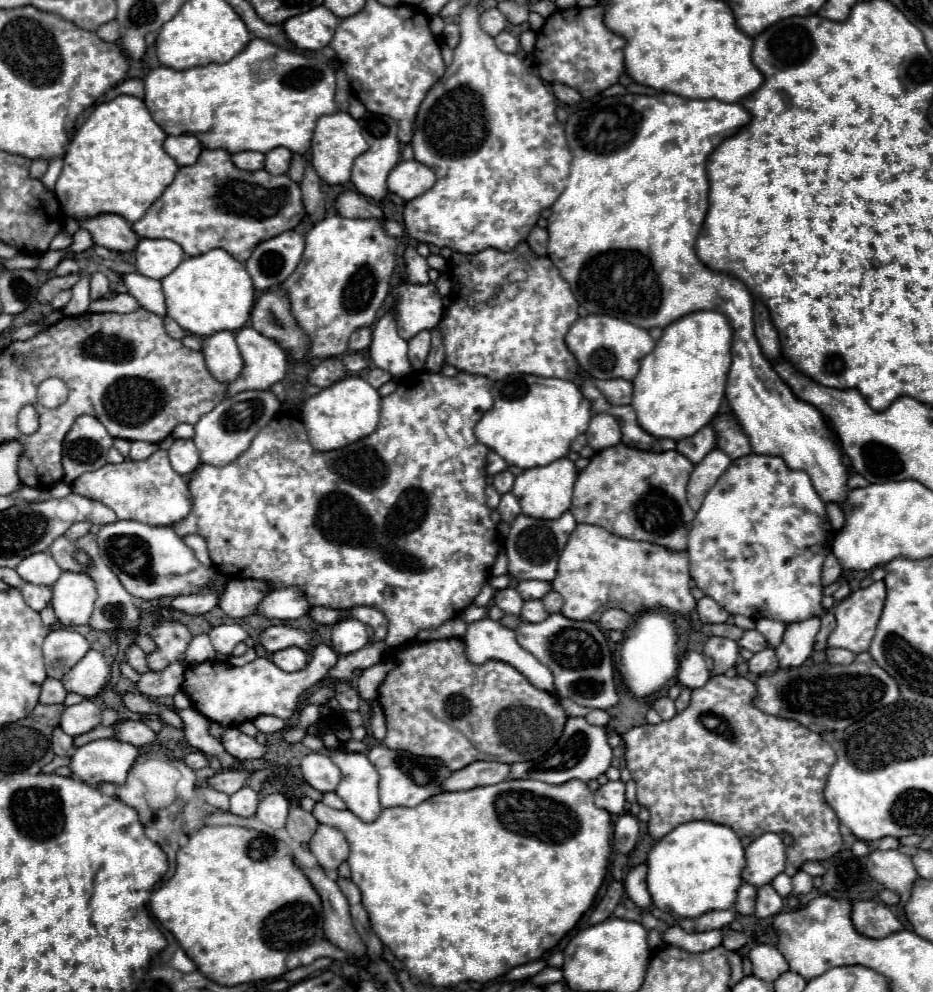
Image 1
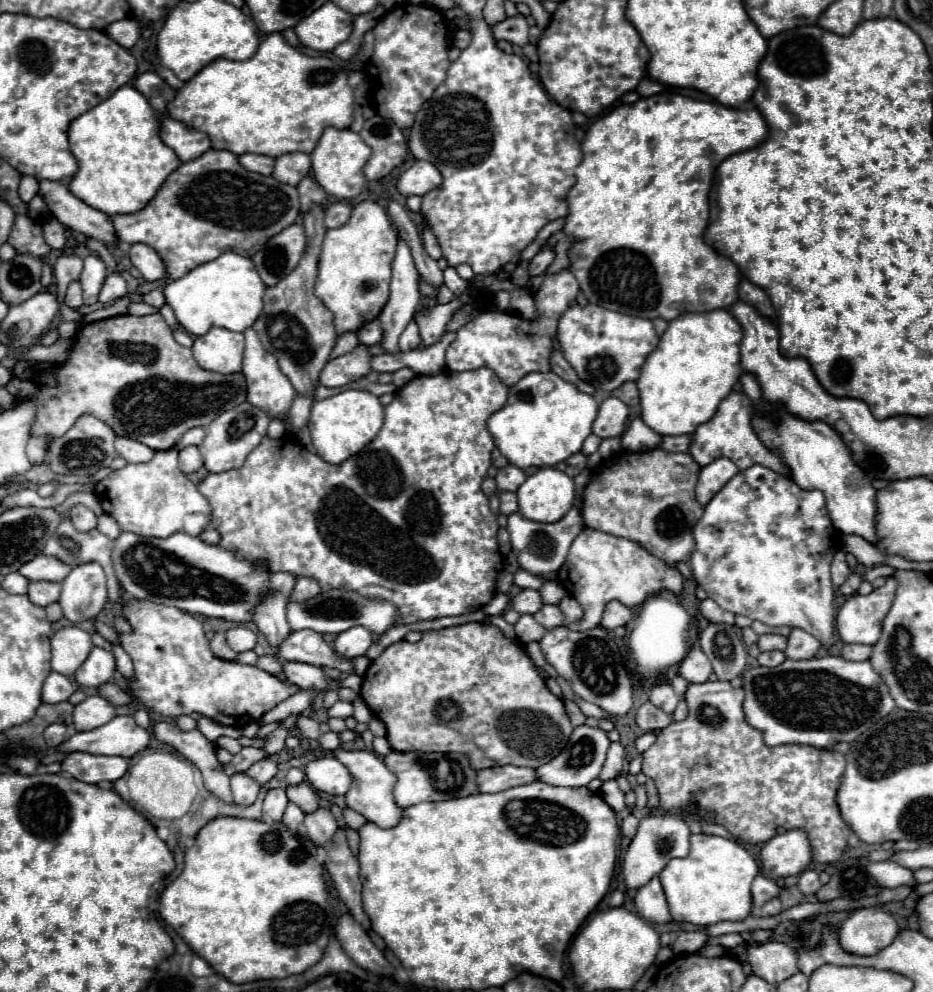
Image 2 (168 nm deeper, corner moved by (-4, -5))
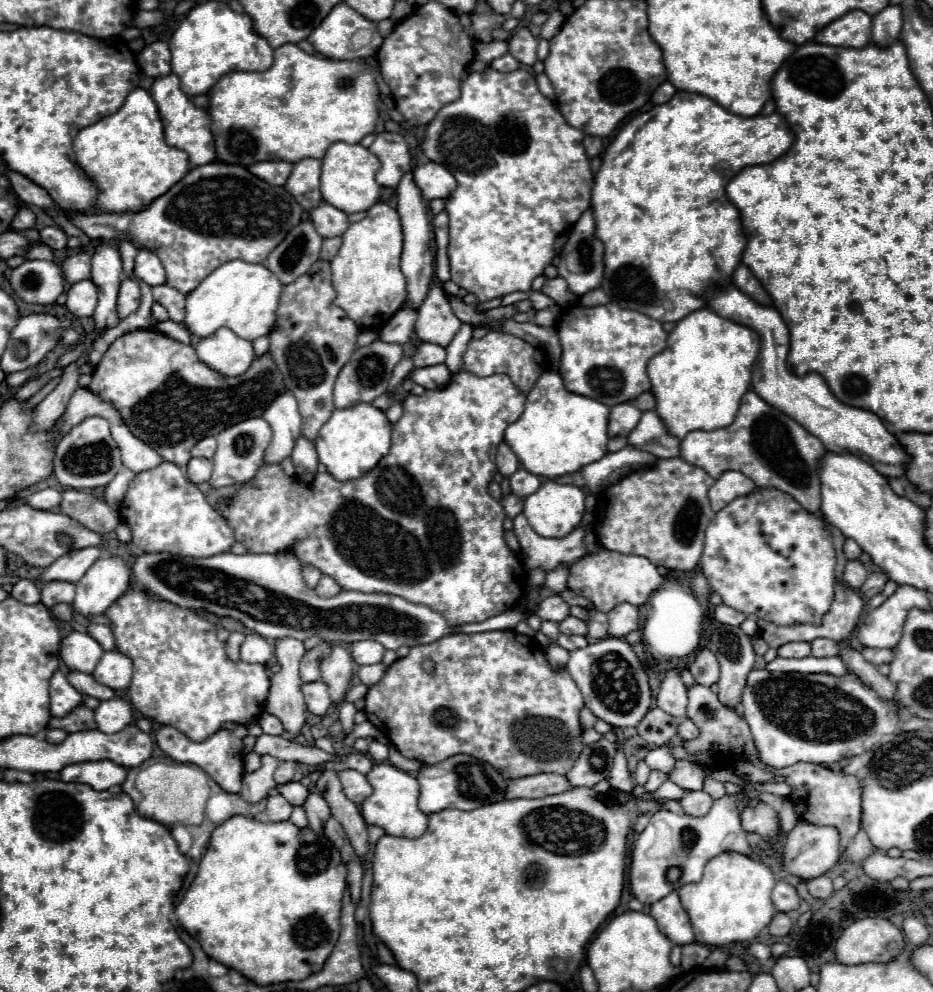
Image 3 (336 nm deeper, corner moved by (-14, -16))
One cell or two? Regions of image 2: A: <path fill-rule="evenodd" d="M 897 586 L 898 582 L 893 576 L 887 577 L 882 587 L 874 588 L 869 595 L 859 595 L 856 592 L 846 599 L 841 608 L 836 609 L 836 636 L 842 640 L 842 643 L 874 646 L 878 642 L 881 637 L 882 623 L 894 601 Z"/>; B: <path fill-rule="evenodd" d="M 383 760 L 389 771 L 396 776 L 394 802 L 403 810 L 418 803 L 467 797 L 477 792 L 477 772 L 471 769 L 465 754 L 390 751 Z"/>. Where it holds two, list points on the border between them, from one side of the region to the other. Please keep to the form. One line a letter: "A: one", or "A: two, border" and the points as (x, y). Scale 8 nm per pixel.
A: one
B: one

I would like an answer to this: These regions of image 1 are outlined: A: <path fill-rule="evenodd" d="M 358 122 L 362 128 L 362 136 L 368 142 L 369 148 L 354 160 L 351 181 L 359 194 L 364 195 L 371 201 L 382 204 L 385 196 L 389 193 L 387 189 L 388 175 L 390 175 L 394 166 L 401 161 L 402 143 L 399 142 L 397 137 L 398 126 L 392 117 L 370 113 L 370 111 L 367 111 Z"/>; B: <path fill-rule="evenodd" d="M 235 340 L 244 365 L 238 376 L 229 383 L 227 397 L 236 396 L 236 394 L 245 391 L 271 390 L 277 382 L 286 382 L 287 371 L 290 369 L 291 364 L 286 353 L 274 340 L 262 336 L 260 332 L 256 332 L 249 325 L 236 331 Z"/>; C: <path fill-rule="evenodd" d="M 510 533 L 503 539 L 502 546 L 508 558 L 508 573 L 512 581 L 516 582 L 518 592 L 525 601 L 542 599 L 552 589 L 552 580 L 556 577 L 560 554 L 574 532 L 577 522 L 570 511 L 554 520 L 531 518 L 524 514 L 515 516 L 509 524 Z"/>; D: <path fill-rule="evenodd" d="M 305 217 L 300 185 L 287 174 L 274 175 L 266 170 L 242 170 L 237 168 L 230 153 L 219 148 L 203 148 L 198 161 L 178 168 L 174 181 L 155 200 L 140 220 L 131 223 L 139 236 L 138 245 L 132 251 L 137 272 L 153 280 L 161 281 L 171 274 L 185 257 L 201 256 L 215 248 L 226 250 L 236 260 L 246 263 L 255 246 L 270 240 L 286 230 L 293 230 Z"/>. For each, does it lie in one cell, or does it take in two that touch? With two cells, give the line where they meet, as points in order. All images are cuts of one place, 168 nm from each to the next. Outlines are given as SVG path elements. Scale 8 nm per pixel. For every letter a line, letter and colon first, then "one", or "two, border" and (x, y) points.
A: one
B: one
C: two, border (516, 582), (523, 579), (543, 579), (550, 583)
D: two, border (139, 239), (142, 237), (171, 239), (185, 256)

